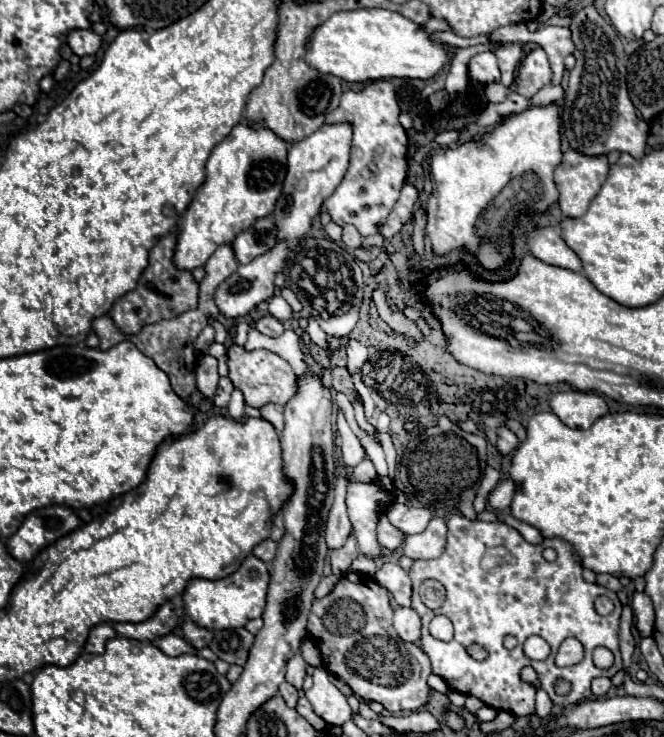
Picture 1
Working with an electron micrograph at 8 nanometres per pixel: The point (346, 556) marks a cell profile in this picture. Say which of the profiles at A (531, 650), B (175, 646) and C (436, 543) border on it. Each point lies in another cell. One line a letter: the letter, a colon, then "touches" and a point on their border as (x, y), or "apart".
A: apart
B: apart
C: apart

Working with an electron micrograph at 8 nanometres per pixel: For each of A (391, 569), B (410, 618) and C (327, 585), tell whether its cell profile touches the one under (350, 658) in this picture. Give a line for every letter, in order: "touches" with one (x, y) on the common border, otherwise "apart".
A: touches (385, 588)
B: touches (396, 630)
C: touches (329, 591)

